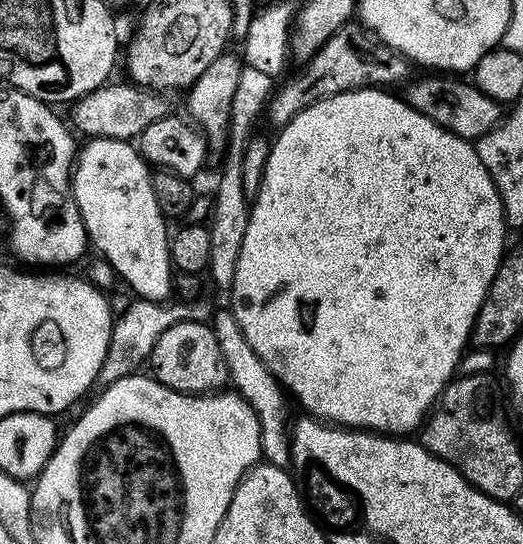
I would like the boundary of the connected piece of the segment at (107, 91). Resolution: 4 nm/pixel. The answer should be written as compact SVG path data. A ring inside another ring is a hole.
M133 83L114 84L101 85L96 91L79 97L69 106L71 117L69 120L72 125L72 120L74 120L73 128L79 134L82 132L83 138L99 137L100 139L133 142L142 134L144 127L149 127L152 123L156 123L156 119L167 116L171 112L170 105L166 102L169 100L161 93L156 93L152 89L144 89Z

